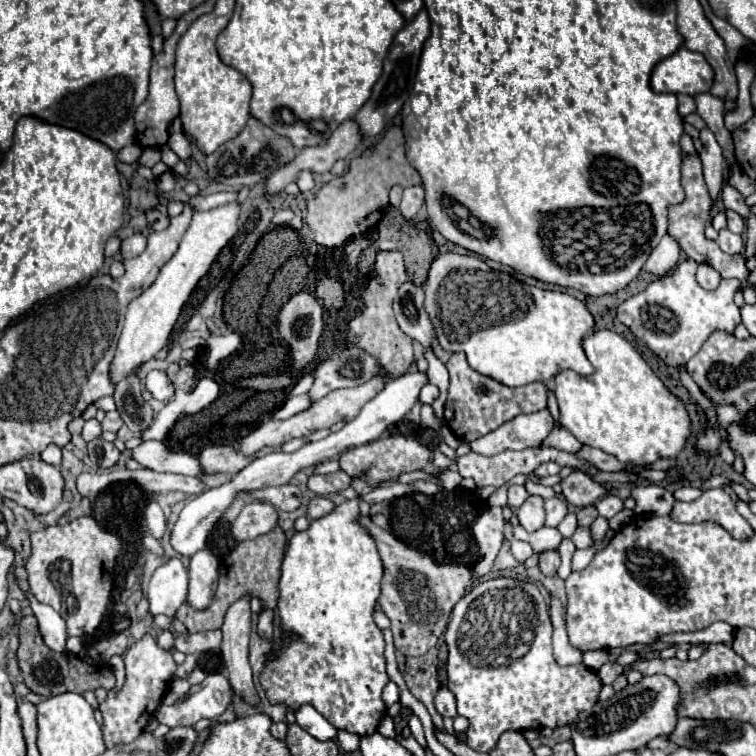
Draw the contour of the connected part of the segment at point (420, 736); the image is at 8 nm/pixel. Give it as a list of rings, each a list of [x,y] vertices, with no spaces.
[[[408,714],[406,718],[408,718],[408,728],[410,728],[412,736],[414,736],[416,740],[418,740],[418,744],[420,744],[422,748],[426,748],[426,738],[424,738],[424,728],[422,728],[422,724],[420,724],[418,716],[414,716],[414,714]]]

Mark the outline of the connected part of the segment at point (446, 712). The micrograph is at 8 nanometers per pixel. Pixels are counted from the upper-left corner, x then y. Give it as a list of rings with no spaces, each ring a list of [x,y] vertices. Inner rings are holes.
[[[444,686],[438,690],[436,698],[434,698],[434,704],[436,704],[436,710],[442,718],[454,718],[456,716],[456,700],[454,700],[454,694]]]

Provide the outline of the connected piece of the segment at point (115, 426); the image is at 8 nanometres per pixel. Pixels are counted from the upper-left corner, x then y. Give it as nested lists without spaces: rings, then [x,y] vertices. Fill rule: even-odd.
[[[114,410],[114,412],[108,412],[106,418],[102,420],[102,430],[110,430],[110,432],[118,432],[122,426],[122,418],[120,414]]]

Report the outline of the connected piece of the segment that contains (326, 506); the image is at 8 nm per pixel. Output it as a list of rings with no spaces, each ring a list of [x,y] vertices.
[[[316,496],[316,498],[310,500],[306,514],[308,514],[308,518],[316,520],[316,518],[322,518],[322,516],[330,514],[334,508],[336,508],[336,504],[334,504],[332,500],[328,500],[328,498],[324,498],[324,496]]]

